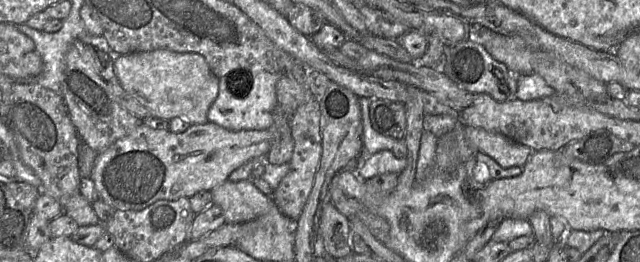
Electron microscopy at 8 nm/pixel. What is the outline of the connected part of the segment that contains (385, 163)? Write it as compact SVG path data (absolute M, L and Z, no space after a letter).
M380 150L373 155L361 155L354 163L355 174L363 180L373 178L384 173L401 173L407 165L407 158L396 158L392 151Z

